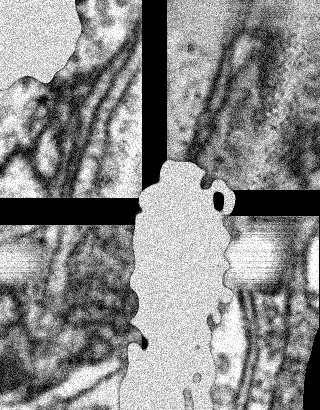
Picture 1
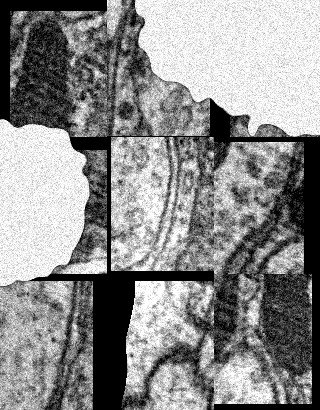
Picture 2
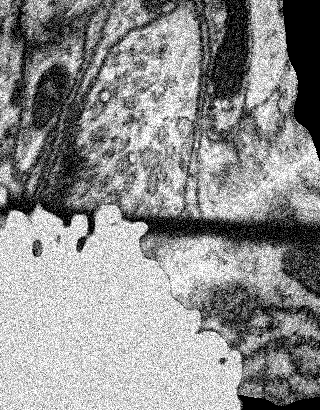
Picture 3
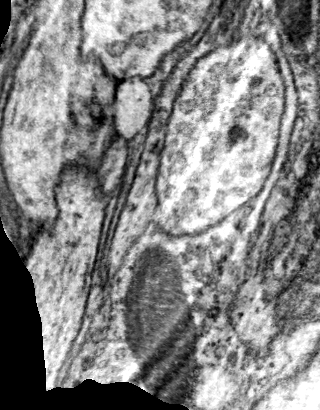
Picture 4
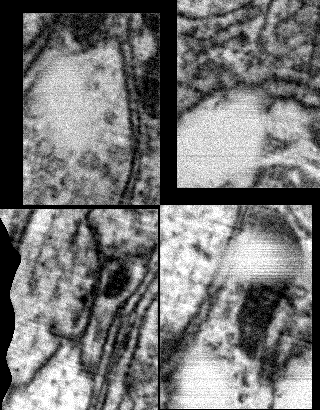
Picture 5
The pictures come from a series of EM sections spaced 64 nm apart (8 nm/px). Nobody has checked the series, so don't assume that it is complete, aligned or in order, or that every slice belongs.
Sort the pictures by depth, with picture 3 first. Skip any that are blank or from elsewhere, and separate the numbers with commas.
3, 5, 1, 2, 4

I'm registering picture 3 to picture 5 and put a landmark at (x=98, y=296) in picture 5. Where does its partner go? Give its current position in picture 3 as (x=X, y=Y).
(x=25, y=128)

